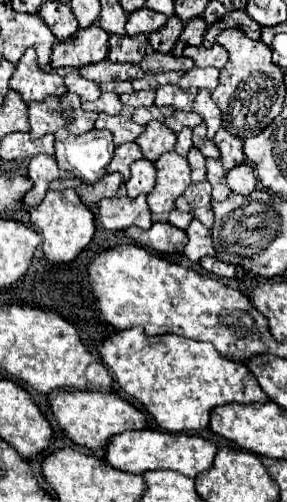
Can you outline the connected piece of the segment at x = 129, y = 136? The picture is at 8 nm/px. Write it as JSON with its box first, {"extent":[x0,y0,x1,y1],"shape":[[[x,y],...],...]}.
{"extent":[95,114,145,146],"shape":[[[99,114],[99,118],[95,120],[95,128],[109,130],[113,134],[115,146],[125,142],[135,142],[135,138],[145,130],[145,126],[135,124],[127,116],[109,116],[109,114]]]}

